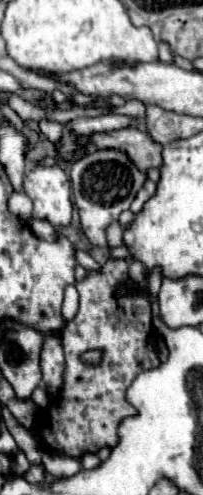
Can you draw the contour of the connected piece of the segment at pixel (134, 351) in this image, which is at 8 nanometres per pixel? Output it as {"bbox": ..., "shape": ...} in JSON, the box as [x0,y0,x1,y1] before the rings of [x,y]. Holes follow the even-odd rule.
{"bbox":[35,260,161,456],"shape":[[[109,260],[101,272],[89,272],[89,276],[85,280],[79,280],[75,284],[75,288],[81,296],[79,312],[73,320],[67,322],[67,326],[61,332],[61,344],[63,344],[65,362],[67,362],[65,384],[63,384],[59,396],[55,396],[51,400],[49,408],[45,410],[43,424],[35,426],[37,438],[47,448],[57,450],[61,454],[79,456],[85,452],[97,452],[103,446],[117,446],[117,442],[119,442],[117,428],[119,428],[121,420],[137,414],[137,410],[125,398],[127,388],[131,386],[131,382],[135,380],[137,374],[141,374],[143,370],[157,368],[161,364],[159,356],[157,356],[157,348],[155,348],[153,324],[151,324],[151,306],[149,306],[147,294],[143,290],[139,290],[137,284],[131,282],[127,268],[129,268],[127,260]],[[91,348],[103,350],[101,364],[95,368],[89,368],[81,362],[81,354],[85,350],[91,350]]]}

